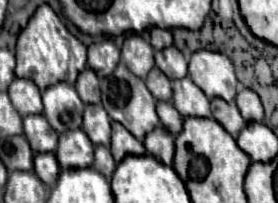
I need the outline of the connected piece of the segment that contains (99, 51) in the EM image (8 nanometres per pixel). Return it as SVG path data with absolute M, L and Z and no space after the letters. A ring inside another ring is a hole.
M112 41L92 43L88 47L88 67L94 69L98 77L112 75L118 61L120 61L120 49Z

